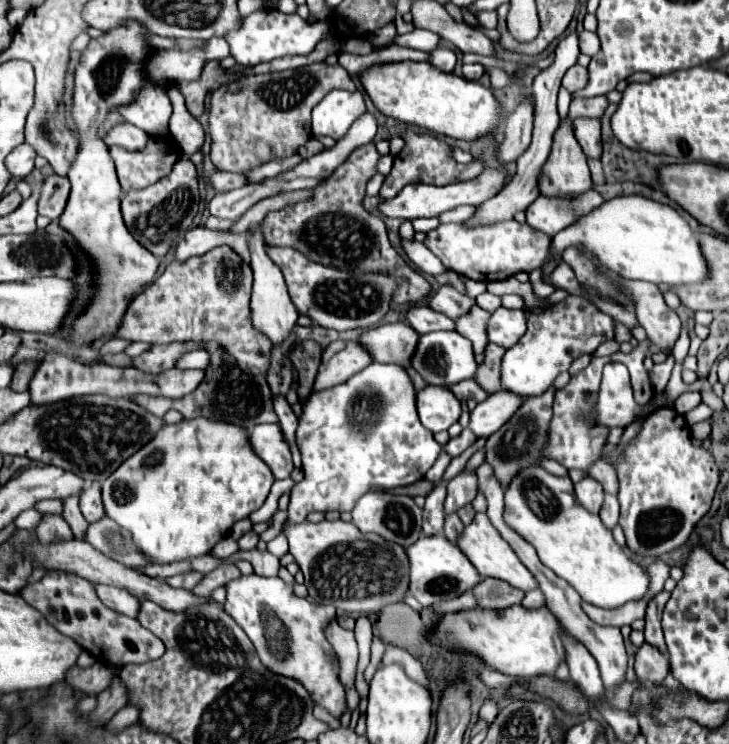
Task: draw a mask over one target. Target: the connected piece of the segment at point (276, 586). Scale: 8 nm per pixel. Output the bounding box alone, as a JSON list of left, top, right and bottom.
[224,574,346,716]

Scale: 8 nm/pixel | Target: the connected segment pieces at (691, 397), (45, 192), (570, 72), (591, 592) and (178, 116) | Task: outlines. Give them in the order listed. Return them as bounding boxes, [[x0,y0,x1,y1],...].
[[674,392,702,414],[38,174,70,220],[562,64,588,92],[504,466,648,608],[166,84,206,156]]

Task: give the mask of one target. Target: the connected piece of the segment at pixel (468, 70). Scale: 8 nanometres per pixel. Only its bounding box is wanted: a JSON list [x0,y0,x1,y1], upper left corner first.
[462,64,484,80]

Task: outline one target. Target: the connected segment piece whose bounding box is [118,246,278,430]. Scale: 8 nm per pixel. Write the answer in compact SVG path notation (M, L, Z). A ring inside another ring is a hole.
M216 246L202 256L170 262L164 274L130 302L118 330L120 338L150 344L206 340L210 352L206 378L192 394L180 398L178 404L170 404L184 418L206 416L248 430L264 422L278 422L266 382L272 342L252 326L250 292L252 268L230 246Z

